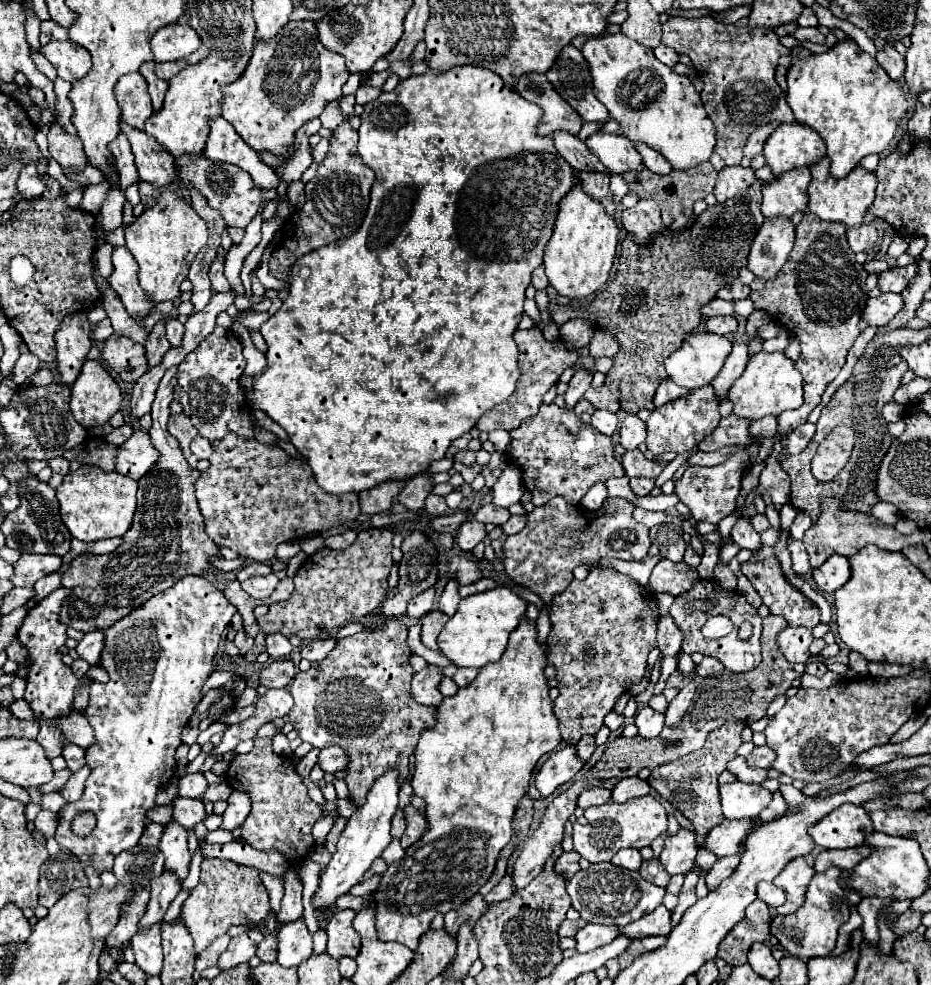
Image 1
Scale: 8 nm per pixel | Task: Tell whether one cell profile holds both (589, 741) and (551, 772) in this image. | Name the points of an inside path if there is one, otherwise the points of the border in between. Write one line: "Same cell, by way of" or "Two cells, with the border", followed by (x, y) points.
Two cells, with the border (576, 745), (577, 754), (579, 755), (579, 758), (586, 762)

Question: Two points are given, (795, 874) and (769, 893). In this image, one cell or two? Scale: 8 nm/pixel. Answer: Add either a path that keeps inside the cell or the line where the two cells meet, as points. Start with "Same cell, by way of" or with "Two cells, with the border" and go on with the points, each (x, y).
Two cells, with the border (772, 881), (772, 883), (775, 884), (775, 886), (778, 886), (786, 894), (786, 902), (782, 906), (779, 906), (779, 908), (777, 908)

